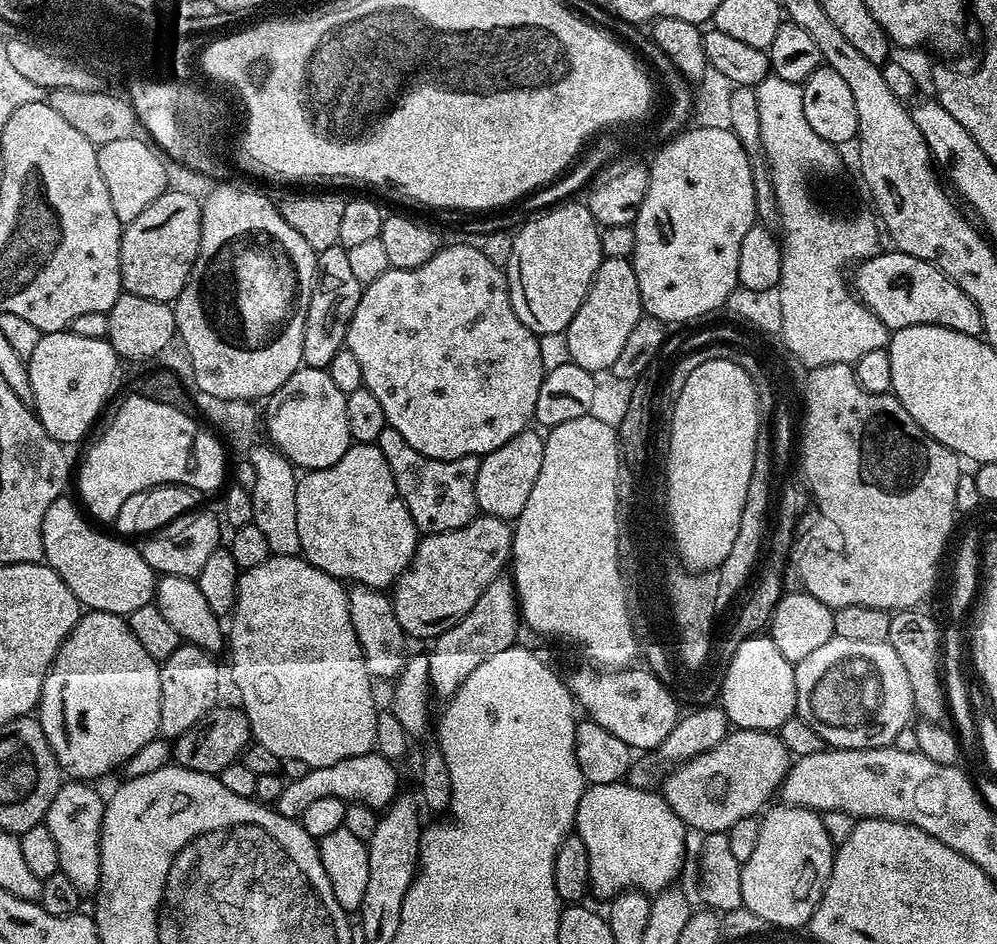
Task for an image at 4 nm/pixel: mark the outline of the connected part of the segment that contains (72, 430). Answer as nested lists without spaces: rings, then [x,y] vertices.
[[[71,330],[62,332],[45,332],[40,337],[38,347],[34,354],[27,358],[29,370],[30,389],[33,391],[31,407],[36,417],[42,422],[46,434],[57,440],[59,444],[71,446],[76,444],[92,428],[92,423],[100,416],[108,395],[112,392],[112,383],[116,380],[116,363],[118,357],[107,339],[82,338]]]

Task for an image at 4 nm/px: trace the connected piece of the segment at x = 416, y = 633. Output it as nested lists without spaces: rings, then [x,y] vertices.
[[[480,514],[458,530],[423,535],[417,541],[414,558],[390,592],[394,614],[405,635],[433,640],[458,623],[490,582],[503,573],[511,550],[511,525],[496,516]]]

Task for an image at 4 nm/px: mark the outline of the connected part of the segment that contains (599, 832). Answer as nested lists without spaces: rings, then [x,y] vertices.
[[[588,784],[584,789],[574,825],[575,835],[582,838],[590,850],[590,892],[594,897],[611,901],[623,892],[657,894],[677,883],[684,868],[684,847],[688,844],[689,829],[671,809],[659,791],[636,788],[633,784]]]

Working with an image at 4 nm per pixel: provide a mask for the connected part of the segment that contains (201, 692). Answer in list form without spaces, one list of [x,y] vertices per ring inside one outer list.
[[[181,642],[178,650],[174,650],[174,654],[170,654],[170,658],[166,658],[160,664],[160,677],[162,678],[162,710],[160,711],[160,731],[161,737],[175,738],[186,734],[186,730],[190,730],[190,726],[194,726],[194,722],[198,722],[202,718],[206,718],[206,714],[210,709],[217,707],[220,696],[220,668],[216,665],[217,657],[200,648],[196,644]]]

